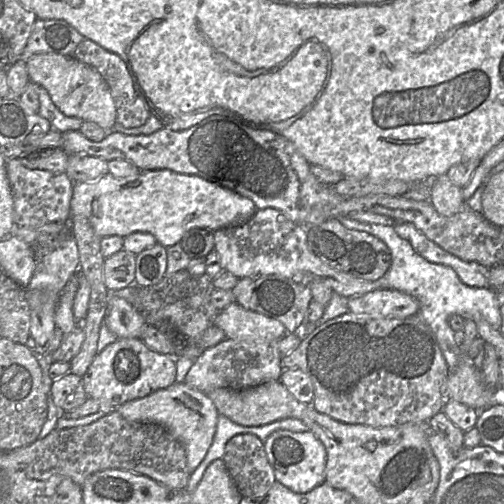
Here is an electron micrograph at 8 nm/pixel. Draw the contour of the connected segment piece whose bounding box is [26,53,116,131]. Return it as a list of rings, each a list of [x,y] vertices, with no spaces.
[[[39,53],[27,61],[31,82],[44,87],[55,106],[66,116],[94,122],[106,131],[116,123],[116,108],[110,89],[101,74],[91,66],[57,53]]]

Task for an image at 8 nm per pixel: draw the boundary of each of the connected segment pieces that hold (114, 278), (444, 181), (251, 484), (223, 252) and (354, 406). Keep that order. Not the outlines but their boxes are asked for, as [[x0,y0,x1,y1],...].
[[103,249,135,290],[430,173,462,217],[223,434,275,502],[213,209,384,299],[282,312,449,428]]

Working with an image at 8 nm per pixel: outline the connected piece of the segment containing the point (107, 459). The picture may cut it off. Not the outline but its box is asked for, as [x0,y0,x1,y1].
[3,411,191,490]

